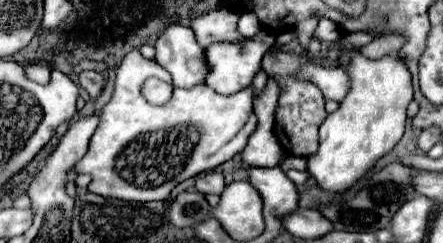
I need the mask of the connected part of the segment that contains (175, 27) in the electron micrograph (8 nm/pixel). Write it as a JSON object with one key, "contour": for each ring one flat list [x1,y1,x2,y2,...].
{"contour":[[170,24,154,44,154,60,172,74,172,84,190,88,204,82,204,48,196,44,194,32,182,24]]}

